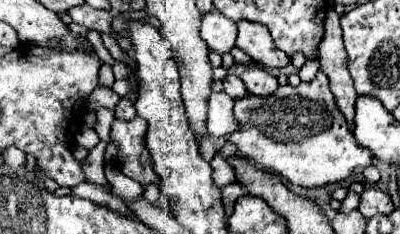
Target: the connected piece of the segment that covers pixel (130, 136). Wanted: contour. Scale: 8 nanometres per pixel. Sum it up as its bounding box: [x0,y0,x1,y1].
[111,117,157,185]

